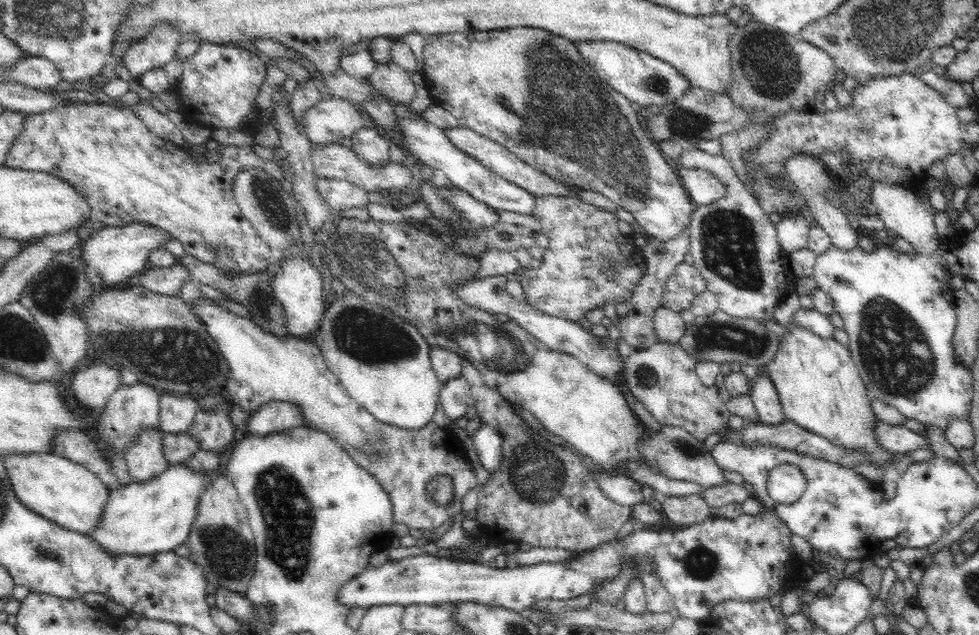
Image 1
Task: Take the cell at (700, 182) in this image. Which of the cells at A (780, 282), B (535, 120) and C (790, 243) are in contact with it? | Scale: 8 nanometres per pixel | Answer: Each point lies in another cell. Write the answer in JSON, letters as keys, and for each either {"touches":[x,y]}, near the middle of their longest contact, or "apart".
{"A":{"touches":[713,176]},"B":{"touches":[685,188]},"C":"apart"}

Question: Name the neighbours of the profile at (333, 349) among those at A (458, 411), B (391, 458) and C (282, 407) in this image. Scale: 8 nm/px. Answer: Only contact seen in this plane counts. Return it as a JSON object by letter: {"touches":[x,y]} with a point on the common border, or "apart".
{"A":{"touches":[439,391]},"B":{"touches":[360,405]},"C":"apart"}

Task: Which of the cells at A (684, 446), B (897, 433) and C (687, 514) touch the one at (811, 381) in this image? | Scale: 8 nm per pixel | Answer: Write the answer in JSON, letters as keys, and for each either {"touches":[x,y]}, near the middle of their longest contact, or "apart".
{"A":"apart","B":{"touches":[876,442]},"C":"apart"}

